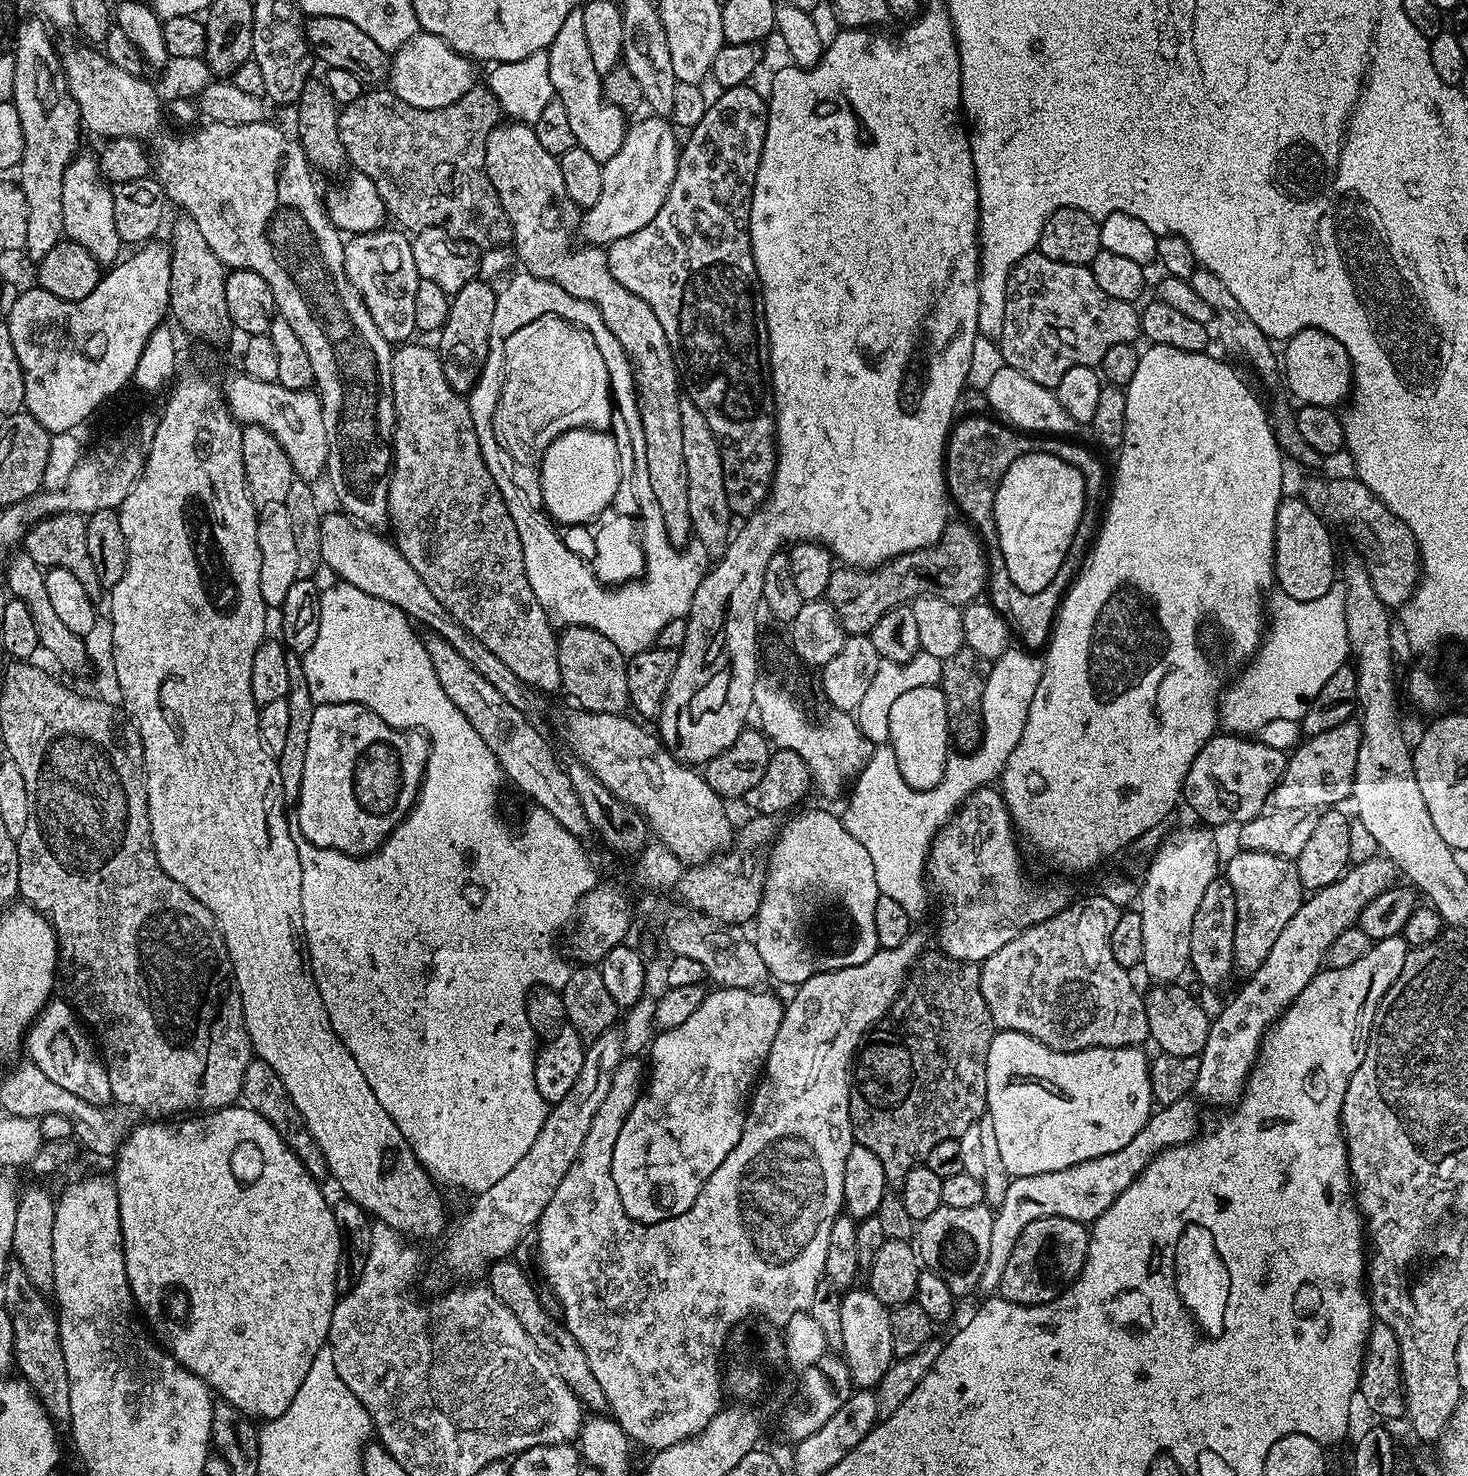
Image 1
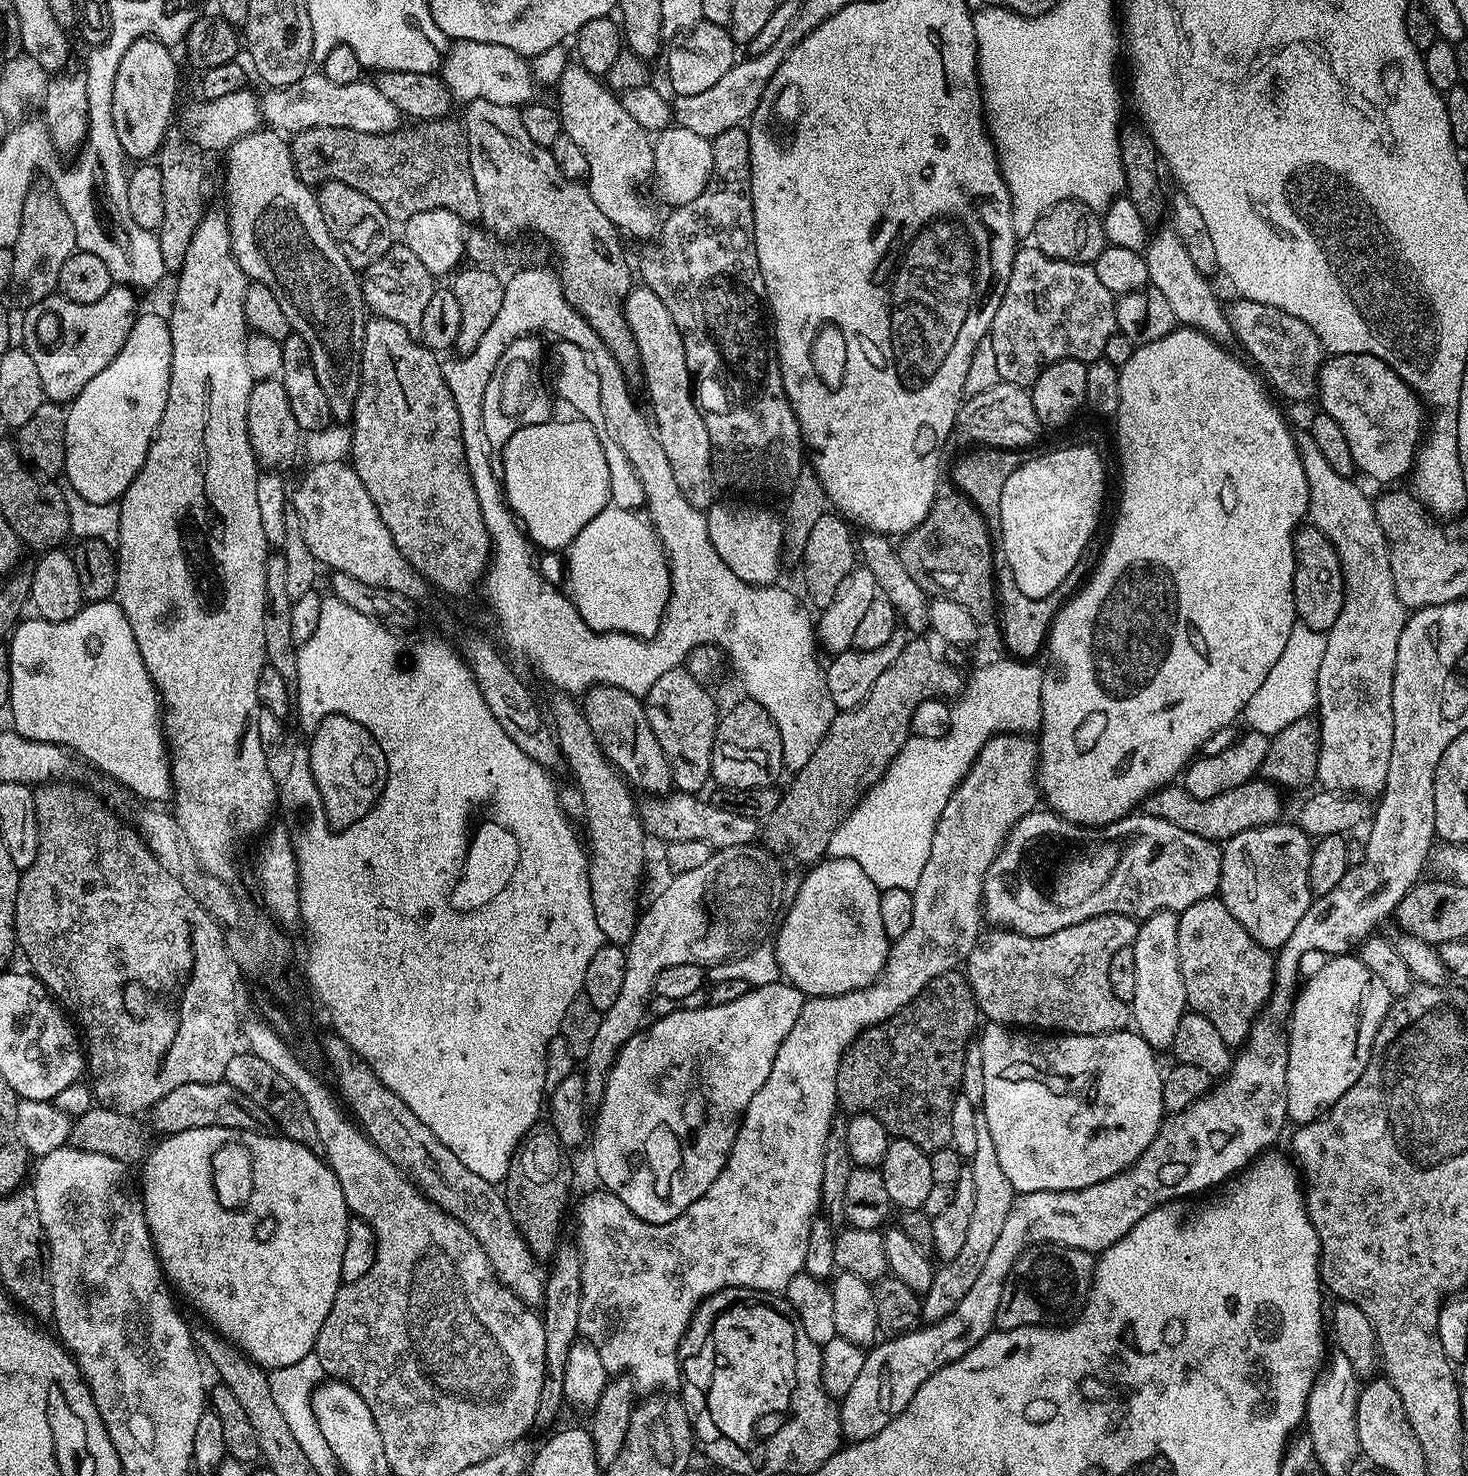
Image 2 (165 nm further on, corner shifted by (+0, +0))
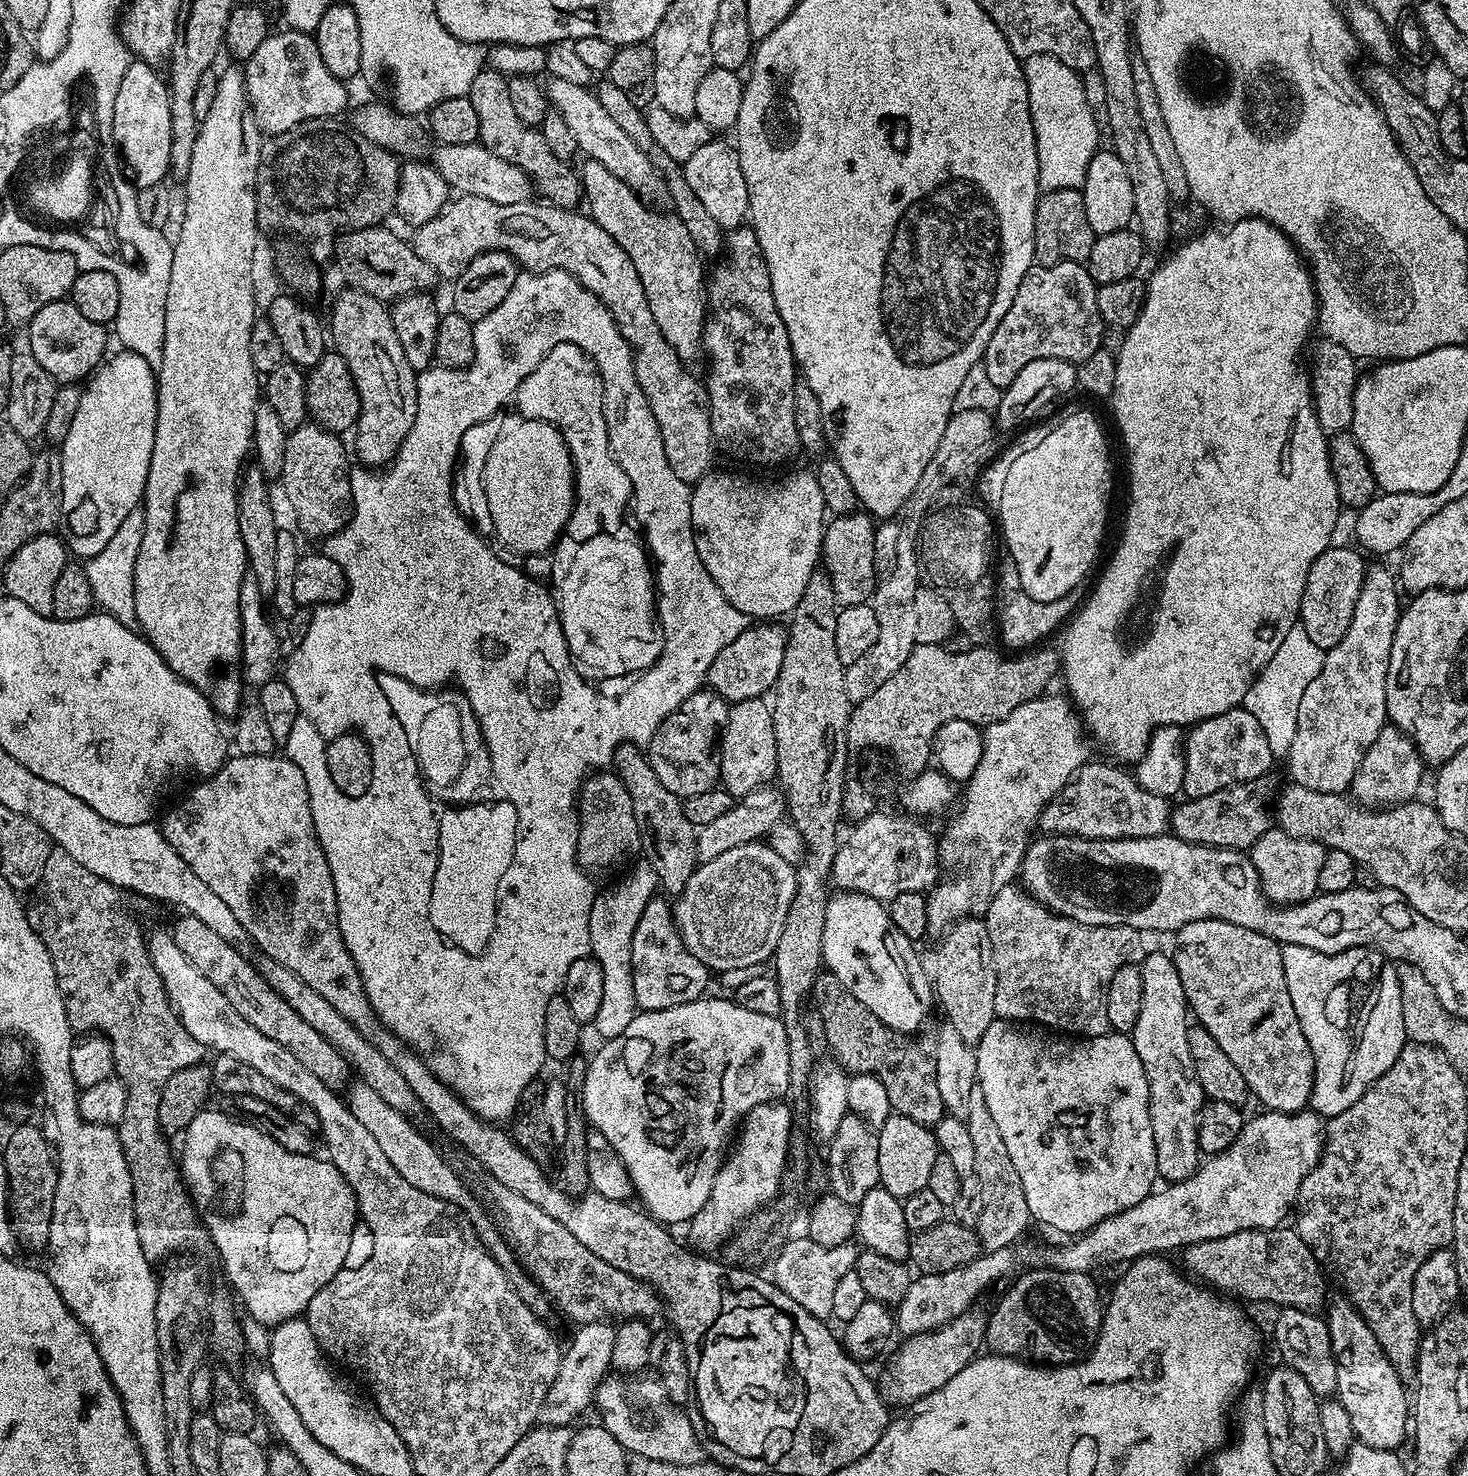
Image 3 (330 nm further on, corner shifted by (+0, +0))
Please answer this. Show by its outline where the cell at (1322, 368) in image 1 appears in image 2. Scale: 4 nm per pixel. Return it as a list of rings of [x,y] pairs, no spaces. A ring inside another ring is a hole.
[[[1374,354],[1329,355],[1320,368],[1319,400],[1322,411],[1342,426],[1361,473],[1381,480],[1384,486],[1411,473],[1426,432],[1426,408],[1414,389],[1402,382],[1382,358],[1374,358]]]

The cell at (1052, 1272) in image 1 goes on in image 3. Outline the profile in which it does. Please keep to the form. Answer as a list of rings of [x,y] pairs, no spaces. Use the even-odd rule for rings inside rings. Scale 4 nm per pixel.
[[[1035,1266],[1027,1270],[1029,1272],[1022,1273],[1020,1277],[1017,1275],[1011,1281],[1013,1284],[1005,1290],[1004,1297],[996,1304],[996,1309],[987,1313],[988,1325],[984,1331],[987,1351],[997,1356],[1012,1356],[1016,1360],[1039,1362],[1044,1366],[1076,1363],[1091,1348],[1096,1340],[1096,1333],[1100,1331],[1102,1296],[1100,1300],[1100,1292],[1091,1280],[1093,1277],[1087,1272],[1074,1270]]]

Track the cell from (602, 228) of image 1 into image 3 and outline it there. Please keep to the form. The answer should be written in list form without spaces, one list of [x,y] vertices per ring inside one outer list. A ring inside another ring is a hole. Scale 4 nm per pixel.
[[[712,138],[707,144],[698,147],[690,158],[683,161],[686,182],[690,182],[690,190],[698,194],[702,206],[718,222],[724,230],[739,228],[748,216],[748,191],[746,178],[742,174],[740,159],[731,143],[723,144],[717,138]]]

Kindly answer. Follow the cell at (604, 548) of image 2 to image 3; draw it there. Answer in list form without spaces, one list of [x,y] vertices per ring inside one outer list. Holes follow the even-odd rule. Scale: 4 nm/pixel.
[[[604,533],[595,535],[592,538],[576,541],[567,534],[561,535],[554,546],[554,555],[557,559],[552,566],[552,576],[555,580],[552,585],[553,600],[556,606],[557,616],[563,630],[563,636],[566,638],[568,652],[572,656],[573,664],[579,669],[581,676],[592,682],[596,680],[606,680],[608,678],[618,678],[620,676],[636,676],[641,672],[648,671],[656,664],[656,660],[664,648],[663,639],[660,639],[660,631],[657,624],[656,604],[655,604],[655,579],[654,570],[647,552],[647,549],[637,540],[620,537],[620,534]]]

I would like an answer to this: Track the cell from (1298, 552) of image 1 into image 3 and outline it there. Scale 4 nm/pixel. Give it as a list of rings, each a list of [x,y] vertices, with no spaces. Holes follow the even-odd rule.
[[[1328,547],[1318,554],[1306,574],[1306,586],[1302,590],[1300,615],[1298,622],[1306,634],[1314,641],[1314,646],[1325,650],[1338,646],[1350,627],[1350,618],[1354,618],[1354,606],[1358,603],[1358,594],[1362,594],[1362,582],[1366,563],[1352,548]]]

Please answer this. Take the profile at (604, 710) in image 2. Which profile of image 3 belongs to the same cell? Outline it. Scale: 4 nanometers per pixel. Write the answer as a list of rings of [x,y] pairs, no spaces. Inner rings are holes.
[[[622,744],[614,754],[614,772],[626,786],[630,794],[630,806],[634,806],[634,818],[638,818],[640,831],[640,852],[642,859],[654,866],[658,874],[660,888],[668,891],[667,895],[676,898],[680,895],[690,874],[694,874],[696,865],[696,825],[692,824],[684,813],[681,797],[670,794],[666,786],[654,774],[647,755],[637,745]]]

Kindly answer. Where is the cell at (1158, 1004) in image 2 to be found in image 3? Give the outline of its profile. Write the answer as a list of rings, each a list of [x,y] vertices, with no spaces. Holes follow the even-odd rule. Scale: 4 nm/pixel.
[[[1149,951],[1138,967],[1142,974],[1142,1010],[1138,1010],[1138,1022],[1130,1035],[1138,1058],[1142,1058],[1142,1070],[1146,1070],[1146,1082],[1150,1086],[1150,1126],[1154,1130],[1156,1175],[1161,1181],[1175,1182],[1193,1176],[1202,1163],[1198,1126],[1206,1097],[1190,1058],[1190,1009],[1176,963],[1167,951]]]

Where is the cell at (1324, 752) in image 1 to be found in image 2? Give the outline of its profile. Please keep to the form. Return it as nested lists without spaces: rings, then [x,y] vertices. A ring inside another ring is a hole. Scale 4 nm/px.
[[[1253,778],[1214,798],[1194,798],[1194,794],[1190,794],[1182,786],[1157,788],[1144,801],[1142,808],[1147,815],[1162,818],[1174,826],[1179,826],[1181,830],[1190,830],[1190,834],[1198,834],[1198,838],[1227,842],[1234,838],[1234,834],[1242,834],[1242,830],[1254,830],[1258,826],[1277,823],[1281,819],[1280,811],[1284,808],[1280,796],[1281,789],[1276,785],[1263,778]]]

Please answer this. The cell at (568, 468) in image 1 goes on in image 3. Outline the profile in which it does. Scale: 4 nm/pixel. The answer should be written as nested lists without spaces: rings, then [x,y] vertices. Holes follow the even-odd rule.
[[[510,412],[499,421],[499,432],[483,468],[493,533],[522,554],[551,551],[567,527],[575,500],[572,455],[561,432],[545,420],[528,420]]]

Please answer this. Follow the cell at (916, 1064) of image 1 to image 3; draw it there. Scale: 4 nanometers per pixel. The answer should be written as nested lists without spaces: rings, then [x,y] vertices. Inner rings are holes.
[[[827,970],[821,971],[817,976],[812,987],[811,999],[814,1004],[816,1000],[814,1011],[822,1016],[822,1039],[828,1043],[829,1050],[836,1055],[835,1063],[840,1065],[846,1073],[870,1074],[878,1078],[878,1082],[882,1082],[882,1086],[886,1088],[886,1095],[890,1098],[890,1106],[895,1115],[914,1118],[914,1122],[927,1128],[935,1126],[946,1115],[942,1094],[938,1094],[936,1061],[930,1055],[929,1049],[927,1052],[922,1045],[912,1041],[915,1039],[905,1038],[901,1033],[886,1027],[869,1008],[862,1006],[862,1002],[858,1002],[858,998],[854,998],[854,994],[850,994],[850,990],[846,990],[846,986],[842,986],[842,982],[838,982],[838,978],[834,978]]]

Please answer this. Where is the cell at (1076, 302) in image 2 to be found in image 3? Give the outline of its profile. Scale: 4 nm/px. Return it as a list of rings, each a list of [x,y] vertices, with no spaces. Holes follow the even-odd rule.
[[[1074,260],[1029,268],[1018,286],[1018,294],[1014,294],[1014,302],[1010,302],[1010,310],[1002,314],[1002,322],[998,322],[994,334],[990,334],[990,342],[984,351],[982,362],[990,382],[1003,390],[1010,386],[1010,382],[1014,382],[1014,378],[1018,378],[1025,366],[1030,366],[1030,362],[1038,362],[1038,358],[1058,358],[1077,365],[1097,352],[1103,345],[1106,327],[1104,319],[1098,314],[1097,287],[1087,267]]]

